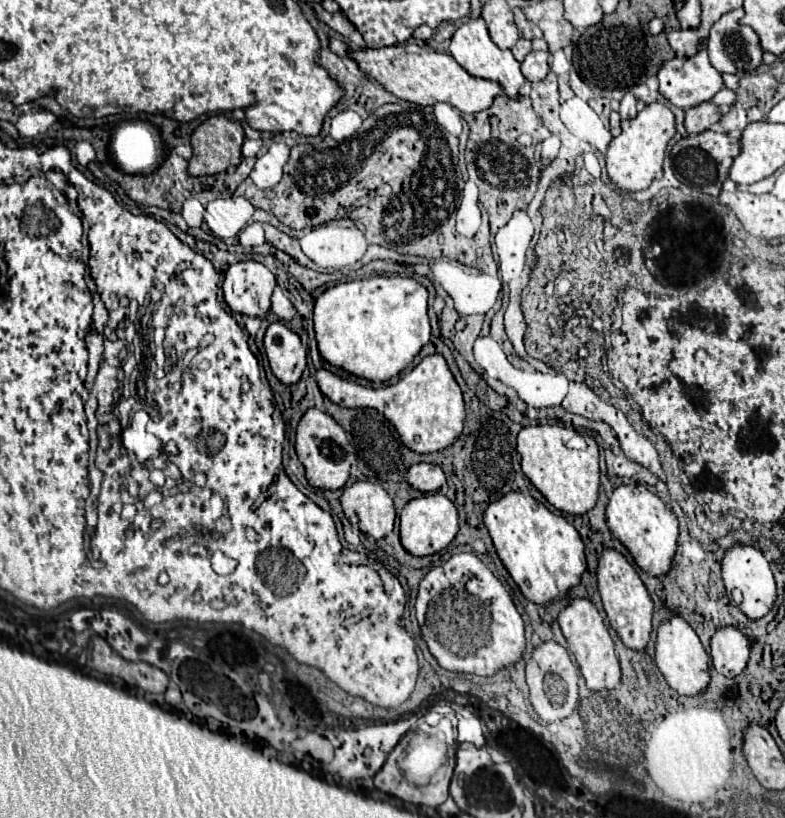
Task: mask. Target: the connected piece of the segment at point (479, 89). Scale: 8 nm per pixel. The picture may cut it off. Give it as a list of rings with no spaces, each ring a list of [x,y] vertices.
[[[399,44],[379,50],[365,48],[353,50],[349,52],[349,56],[363,68],[365,74],[369,74],[381,86],[385,86],[385,90],[389,90],[393,96],[407,102],[415,102],[419,106],[433,106],[437,102],[447,102],[465,114],[477,114],[481,110],[489,110],[493,100],[503,92],[499,82],[471,76],[463,66],[457,64],[457,60],[451,54],[437,52],[429,46]]]

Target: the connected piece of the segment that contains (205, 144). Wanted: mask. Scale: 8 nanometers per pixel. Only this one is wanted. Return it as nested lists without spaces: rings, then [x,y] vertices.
[[[211,116],[205,122],[201,122],[193,136],[191,136],[191,146],[193,146],[193,158],[189,160],[189,174],[191,176],[211,176],[211,174],[221,174],[229,166],[237,166],[241,162],[241,146],[245,140],[243,126],[239,122],[229,120],[227,116]]]

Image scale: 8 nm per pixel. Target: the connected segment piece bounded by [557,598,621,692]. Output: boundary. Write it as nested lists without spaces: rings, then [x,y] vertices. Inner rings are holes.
[[[573,598],[561,612],[557,618],[561,632],[569,644],[569,650],[573,652],[581,674],[587,682],[589,690],[601,692],[601,690],[609,690],[615,688],[621,680],[621,670],[619,670],[619,660],[615,656],[615,648],[613,648],[613,640],[609,636],[609,630],[601,618],[601,614],[597,612],[597,608],[587,600],[587,598]]]

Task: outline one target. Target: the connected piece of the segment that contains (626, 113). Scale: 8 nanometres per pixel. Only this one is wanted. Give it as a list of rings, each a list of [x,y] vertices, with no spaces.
[[[631,92],[623,96],[623,100],[621,100],[621,108],[619,108],[619,114],[621,114],[623,120],[627,120],[627,118],[635,118],[635,116],[637,116],[637,108],[635,108],[635,104],[637,104],[637,98],[635,98]]]

